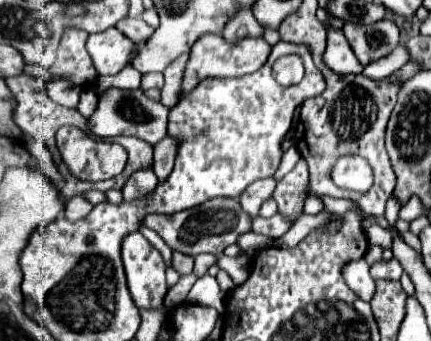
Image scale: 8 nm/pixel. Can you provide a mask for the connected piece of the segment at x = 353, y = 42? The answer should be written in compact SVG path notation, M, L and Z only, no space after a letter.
M344 21L344 33L348 35L348 43L362 65L388 55L400 39L400 31L394 21L382 21L376 25L358 25Z

